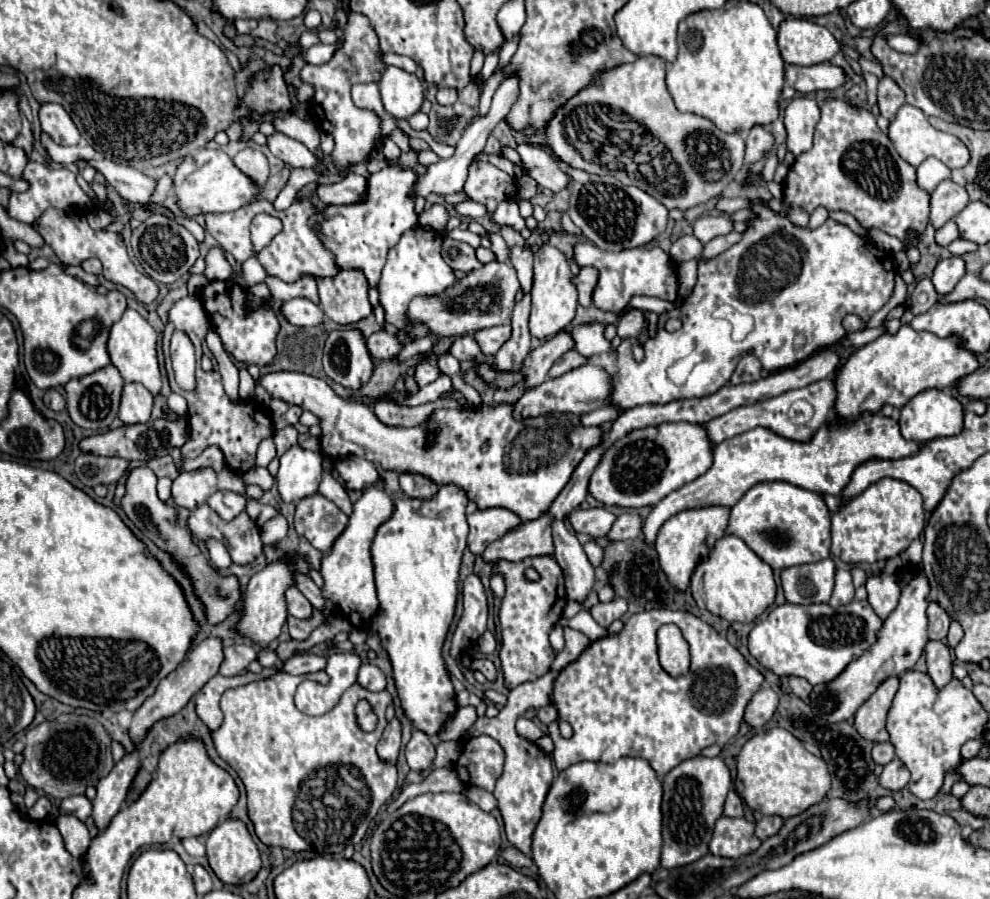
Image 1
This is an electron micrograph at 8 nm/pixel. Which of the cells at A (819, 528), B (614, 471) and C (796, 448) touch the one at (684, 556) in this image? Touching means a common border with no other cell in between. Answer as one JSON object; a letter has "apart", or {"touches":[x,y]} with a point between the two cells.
{"A":{"touches":[728,520]},"B":"apart","C":{"touches":[687,509]}}

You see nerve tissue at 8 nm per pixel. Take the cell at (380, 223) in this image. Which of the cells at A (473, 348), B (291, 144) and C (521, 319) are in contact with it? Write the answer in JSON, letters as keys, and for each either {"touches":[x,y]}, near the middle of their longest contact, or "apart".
{"A":"apart","B":"apart","C":"apart"}

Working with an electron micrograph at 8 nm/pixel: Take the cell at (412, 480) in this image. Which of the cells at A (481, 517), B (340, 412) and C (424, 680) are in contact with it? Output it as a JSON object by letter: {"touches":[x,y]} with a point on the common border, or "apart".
{"A":"apart","B":{"touches":[421,476]},"C":{"touches":[421,499]}}

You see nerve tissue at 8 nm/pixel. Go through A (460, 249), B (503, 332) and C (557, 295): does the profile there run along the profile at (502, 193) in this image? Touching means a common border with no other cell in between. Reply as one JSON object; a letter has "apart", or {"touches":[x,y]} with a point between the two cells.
{"A":"apart","B":"apart","C":"apart"}

